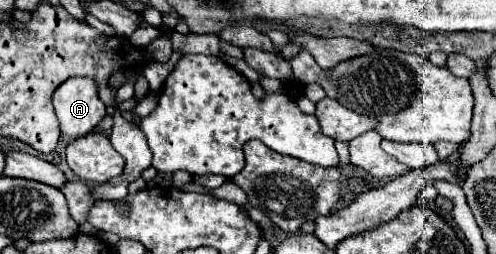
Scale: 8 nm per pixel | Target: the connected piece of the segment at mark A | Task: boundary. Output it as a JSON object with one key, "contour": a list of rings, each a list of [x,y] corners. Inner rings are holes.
{"contour":[[[72,77],[54,91],[54,109],[60,131],[68,139],[88,135],[106,115],[106,105],[98,97],[94,81],[88,77]]]}

